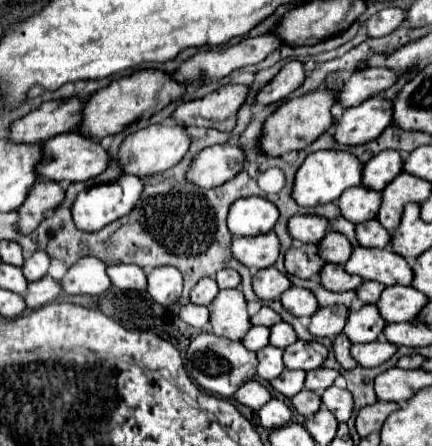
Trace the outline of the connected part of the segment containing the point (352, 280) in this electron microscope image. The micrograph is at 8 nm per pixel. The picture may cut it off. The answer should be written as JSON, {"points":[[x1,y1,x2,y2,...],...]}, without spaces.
{"points":[[326,264,320,270,320,280,322,286,332,290,332,292,346,292,346,290,356,290,364,280,360,276,350,276,342,266,338,264]]}

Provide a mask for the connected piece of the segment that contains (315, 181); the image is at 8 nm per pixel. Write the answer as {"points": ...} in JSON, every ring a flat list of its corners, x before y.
{"points":[[318,150,308,154,304,164,296,172,292,196,300,206,318,206,338,200,346,188,358,186,360,180,362,180,362,162,354,154,346,150]]}

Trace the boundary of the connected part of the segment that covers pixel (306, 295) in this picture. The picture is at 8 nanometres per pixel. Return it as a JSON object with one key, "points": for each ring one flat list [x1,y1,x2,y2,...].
{"points":[[292,286,290,290,286,290,282,294,282,304,288,312,292,312,294,316,312,316,318,310,318,300,314,300,314,294,308,288,298,288]]}

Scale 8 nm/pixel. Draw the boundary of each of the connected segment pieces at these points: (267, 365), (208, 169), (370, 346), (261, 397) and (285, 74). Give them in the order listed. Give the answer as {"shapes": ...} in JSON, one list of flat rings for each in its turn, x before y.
{"shapes":[[[266,346,266,348,262,348,262,350,258,350,256,354,258,354,258,376,262,378,262,380,266,380,266,382,270,382,270,380,274,380,276,376,280,376,282,374,282,370,286,368,284,364,282,364,282,348,274,348,274,346]],[[230,142,216,144,204,148,192,160,186,178,196,186,214,188,224,184,226,180,232,180,232,176,238,176,238,172,242,172,242,164,246,164,246,158,240,146]],[[380,338,374,342,366,342,366,344,354,344,352,346,352,356,356,358,356,362,364,368,374,368,384,364,388,358,392,358,396,354,396,344,390,344,388,340]],[[248,380,248,382,234,394,234,398,236,398,240,404,250,406,252,410,258,412,258,410,272,398,272,394,270,394,270,390,268,390,262,382,258,382,258,380]],[[290,60,290,62,286,62,282,66,282,70,278,72,278,76,258,92,256,102,272,104,272,102,284,100,290,92,294,92,296,88,302,86,304,78,306,78,304,64,300,60]]]}

